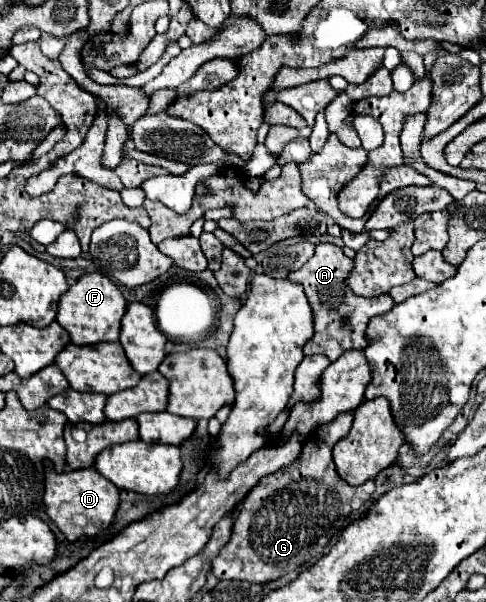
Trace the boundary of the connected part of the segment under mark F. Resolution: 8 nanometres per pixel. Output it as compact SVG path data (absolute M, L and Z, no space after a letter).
M102 273L82 275L58 301L56 321L68 331L74 345L92 345L102 341L118 341L120 315L124 315L126 299L120 289Z

